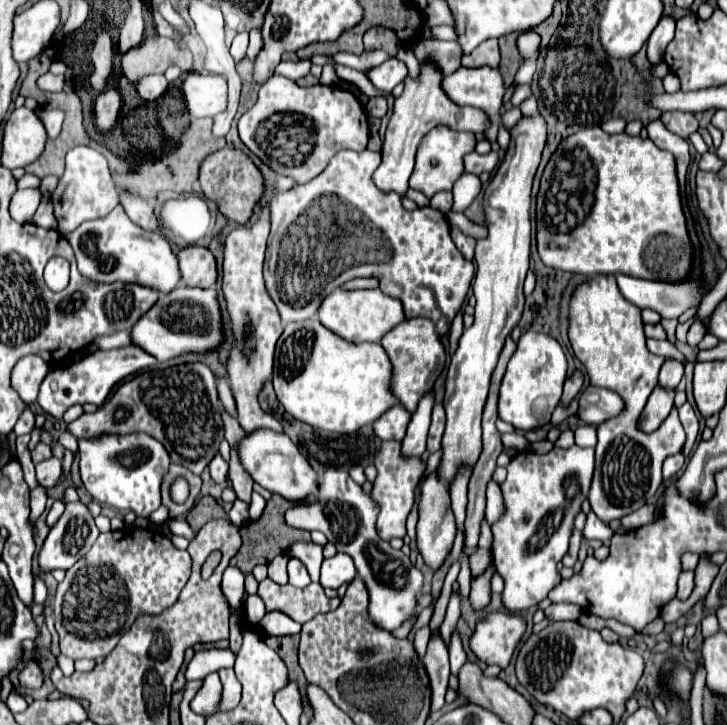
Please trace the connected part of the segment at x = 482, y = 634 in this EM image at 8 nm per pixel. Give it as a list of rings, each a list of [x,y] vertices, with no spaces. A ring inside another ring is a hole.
[[[506,610],[486,612],[486,618],[476,624],[470,636],[470,648],[484,664],[496,664],[506,670],[524,632],[524,616]]]

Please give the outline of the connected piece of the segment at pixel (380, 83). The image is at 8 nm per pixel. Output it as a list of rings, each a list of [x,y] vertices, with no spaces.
[[[390,58],[386,60],[384,64],[372,68],[368,72],[368,78],[370,82],[378,88],[378,90],[386,90],[386,92],[392,92],[394,86],[398,86],[404,78],[406,78],[408,70],[406,70],[406,64],[396,60],[396,58]]]

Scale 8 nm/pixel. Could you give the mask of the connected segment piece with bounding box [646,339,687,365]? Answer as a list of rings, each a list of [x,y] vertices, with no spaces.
[[[647,339],[647,347],[653,354],[664,356],[666,358],[676,359],[682,364],[686,364],[687,360],[685,356],[676,348],[675,345],[671,344],[667,339],[657,341],[654,339]]]

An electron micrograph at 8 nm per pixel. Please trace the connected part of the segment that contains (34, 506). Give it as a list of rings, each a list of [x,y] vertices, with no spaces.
[[[37,486],[30,491],[30,520],[34,524],[45,510],[47,494],[45,488]]]

